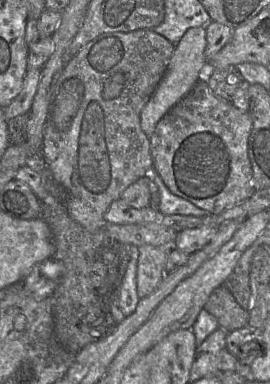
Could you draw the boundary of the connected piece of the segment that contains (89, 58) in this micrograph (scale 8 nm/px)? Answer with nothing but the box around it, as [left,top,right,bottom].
[41,29,175,232]

